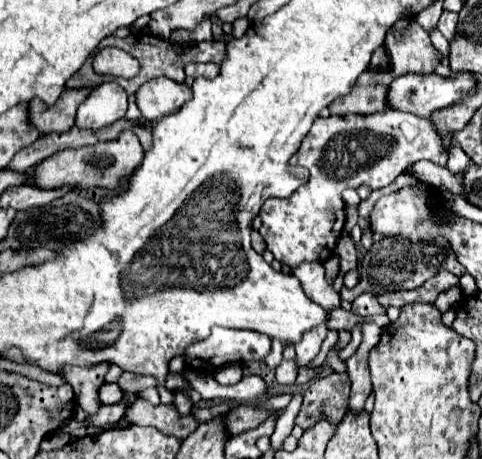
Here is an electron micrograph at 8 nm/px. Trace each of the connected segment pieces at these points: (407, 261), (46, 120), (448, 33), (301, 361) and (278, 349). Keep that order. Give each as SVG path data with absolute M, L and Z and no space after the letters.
M384 237L366 251L366 255L358 267L360 281L352 289L352 293L358 297L360 293L374 293L374 295L378 293L380 295L384 291L416 289L424 281L428 281L432 275L436 275L436 271L442 271L442 269L446 269L454 275L466 273L466 269L456 261L456 255L446 239L438 237L428 243L410 243L404 237Z
M66 89L54 107L44 107L44 103L40 103L40 99L32 99L32 103L28 105L30 125L36 127L40 131L40 135L62 133L62 131L72 129L76 109L80 107L80 103L86 99L86 95L90 91L92 89L78 89L78 91Z
M444 9L442 15L440 15L440 19L438 19L438 29L442 31L442 35L446 39L452 39L454 33L456 33L456 23L458 23L458 13Z
M320 325L320 327L312 329L312 331L306 331L302 341L294 345L298 367L306 367L316 359L316 355L320 353L320 347L322 347L322 341L324 341L326 333L328 333L328 329L324 325Z
M274 339L274 341L272 341L272 351L270 351L270 355L268 355L264 361L266 361L270 367L278 367L278 363L282 361L282 349L284 349L282 343L280 343L278 339Z

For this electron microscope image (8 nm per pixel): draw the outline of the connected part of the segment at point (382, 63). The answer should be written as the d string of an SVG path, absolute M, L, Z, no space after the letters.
M380 47L380 49L376 49L374 53L372 53L372 61L370 61L370 69L378 69L378 71L382 71L382 69L388 69L390 67L390 55L388 55L388 51L384 49L384 47Z

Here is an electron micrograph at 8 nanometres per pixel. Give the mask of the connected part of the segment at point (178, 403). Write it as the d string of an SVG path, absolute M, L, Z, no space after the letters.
M176 391L176 393L174 393L174 407L180 411L180 415L190 415L194 403L192 403L192 399L190 399L186 393Z

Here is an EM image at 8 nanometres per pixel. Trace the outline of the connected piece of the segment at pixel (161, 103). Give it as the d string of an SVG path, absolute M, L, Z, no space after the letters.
M156 77L136 91L136 105L144 119L160 121L178 111L192 97L190 87L168 77Z

